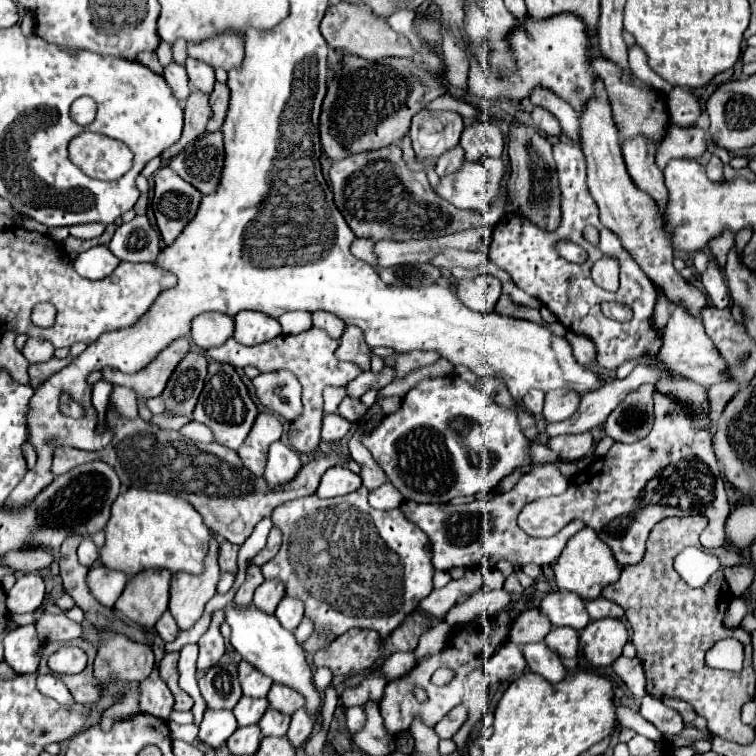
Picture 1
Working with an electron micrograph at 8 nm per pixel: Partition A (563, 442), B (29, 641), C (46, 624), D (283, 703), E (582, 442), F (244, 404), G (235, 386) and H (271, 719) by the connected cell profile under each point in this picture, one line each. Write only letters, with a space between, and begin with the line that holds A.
A E
B
C
D
F G
H

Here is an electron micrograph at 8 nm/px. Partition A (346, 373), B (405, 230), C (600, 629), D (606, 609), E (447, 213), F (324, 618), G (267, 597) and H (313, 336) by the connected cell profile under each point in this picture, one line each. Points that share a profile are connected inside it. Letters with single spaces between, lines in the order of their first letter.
A H
B E
C
D
F
G

